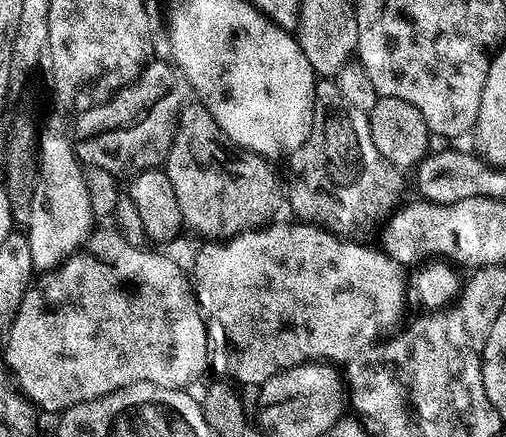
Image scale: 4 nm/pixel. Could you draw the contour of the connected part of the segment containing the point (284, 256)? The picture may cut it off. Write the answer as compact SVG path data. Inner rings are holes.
M296 220L291 226L288 222L275 222L261 225L259 228L243 230L241 234L236 234L227 240L205 241L203 243L205 246L197 252L196 259L192 262L192 270L190 269L190 281L197 307L216 321L217 328L224 333L224 338L228 341L228 370L233 374L231 377L237 383L245 382L252 388L259 388L263 382L270 380L270 376L274 376L278 372L286 372L295 366L348 363L354 356L358 356L363 350L373 346L381 335L391 331L397 325L395 322L403 316L404 302L406 303L406 274L400 271L403 270L401 263L395 262L389 254L385 254L381 249L375 248L376 250L374 250L370 246L363 246L360 242L347 242L346 239L331 234L328 231L331 229L320 224Z

